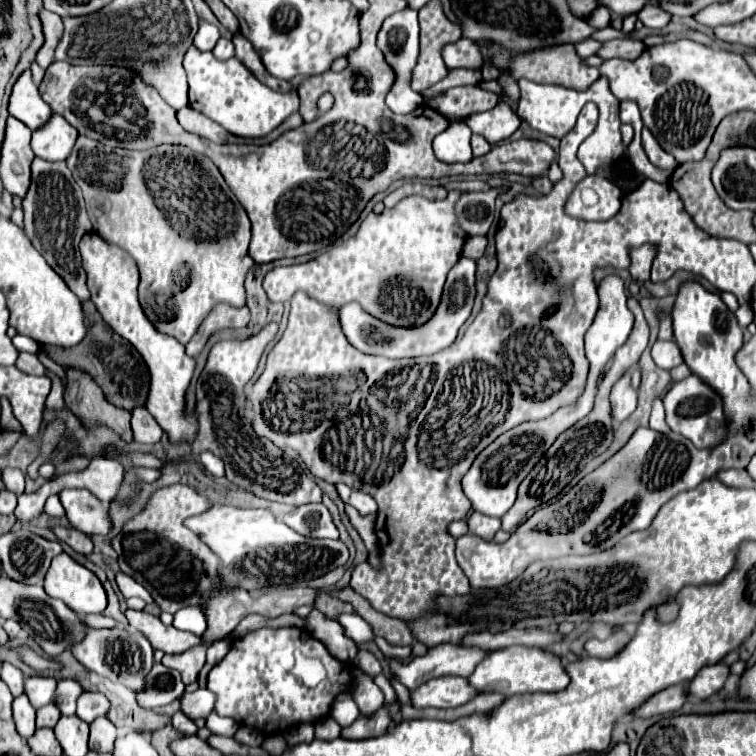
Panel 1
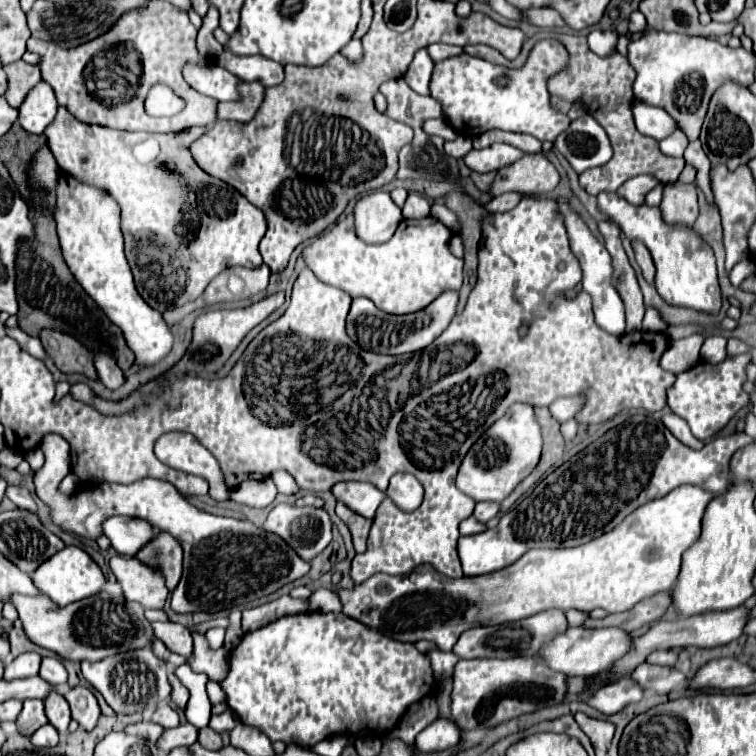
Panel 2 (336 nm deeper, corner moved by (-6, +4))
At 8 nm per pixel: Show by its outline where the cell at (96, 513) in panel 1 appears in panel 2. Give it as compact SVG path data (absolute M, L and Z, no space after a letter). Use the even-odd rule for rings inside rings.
M111 517L103 523L105 535L111 539L111 545L117 553L135 557L151 537L155 537L155 529L141 519L129 519L129 517Z

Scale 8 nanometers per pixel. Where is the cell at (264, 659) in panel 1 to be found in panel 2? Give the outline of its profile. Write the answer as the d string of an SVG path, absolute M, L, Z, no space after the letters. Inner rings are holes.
M297 613L297 615L285 615L257 631L249 631L241 637L241 643L231 651L231 659L229 659L229 675L221 681L221 687L227 695L227 705L237 713L237 717L241 719L241 723L257 727L259 731L267 733L267 737L271 741L295 741L301 745L309 745L315 747L319 741L323 741L329 735L357 735L357 733L371 733L371 731L383 731L383 735L387 735L399 721L399 717L403 717L403 713L409 709L409 705L421 701L427 695L433 695L437 689L437 681L431 669L431 661L427 653L417 651L415 643L403 643L403 641L395 641L387 635L377 635L377 629L367 629L367 625L359 625L359 621L353 621L347 615L341 613Z

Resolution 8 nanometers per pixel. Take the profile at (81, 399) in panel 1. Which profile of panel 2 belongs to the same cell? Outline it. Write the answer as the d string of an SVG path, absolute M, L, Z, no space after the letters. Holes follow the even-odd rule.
M43 329L39 333L39 339L47 351L47 355L55 361L55 367L63 373L79 371L91 379L97 379L95 367L93 367L93 355L71 335Z

